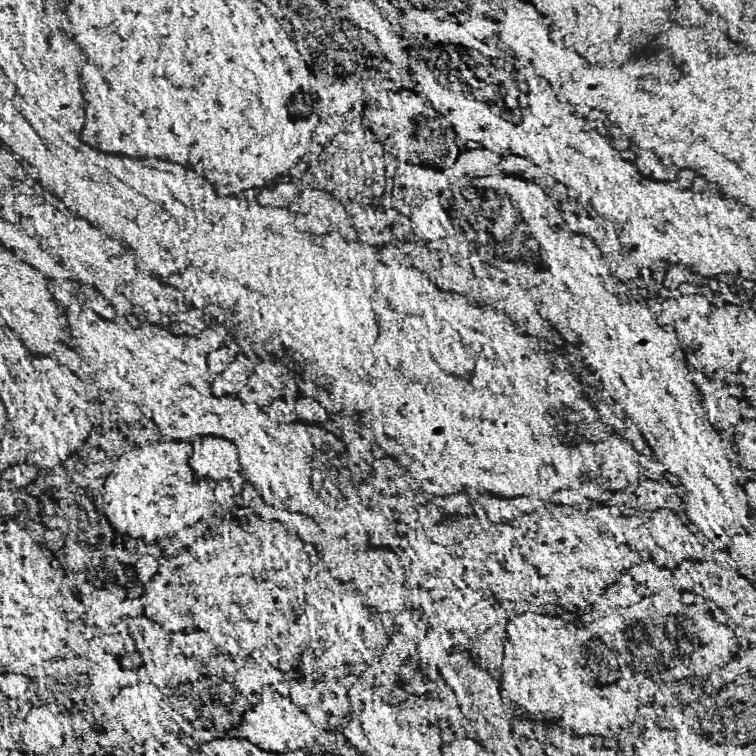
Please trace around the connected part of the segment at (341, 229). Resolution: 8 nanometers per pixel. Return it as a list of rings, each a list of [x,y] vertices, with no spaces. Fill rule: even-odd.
[[[305,189],[301,193],[297,227],[301,231],[309,231],[317,235],[335,231],[343,235],[343,239],[347,241],[357,239],[357,233],[343,205],[331,193],[321,191],[321,189]]]

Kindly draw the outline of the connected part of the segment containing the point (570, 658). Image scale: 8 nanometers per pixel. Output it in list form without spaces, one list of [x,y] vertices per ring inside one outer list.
[[[523,613],[505,625],[507,643],[501,655],[501,689],[517,703],[525,705],[529,711],[539,711],[553,715],[563,727],[575,735],[591,735],[591,737],[613,737],[619,729],[627,729],[633,723],[637,703],[635,689],[637,683],[627,671],[625,665],[617,663],[617,655],[597,637],[591,635],[585,627],[575,627],[561,617],[539,615],[539,613]]]

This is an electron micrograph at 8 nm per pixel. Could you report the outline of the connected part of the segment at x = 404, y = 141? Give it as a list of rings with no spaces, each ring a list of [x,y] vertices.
[[[401,89],[401,91],[389,91],[387,93],[387,103],[365,103],[363,105],[363,115],[365,115],[365,123],[371,129],[371,133],[401,161],[405,159],[407,163],[415,163],[415,165],[427,165],[427,167],[447,167],[449,163],[455,161],[459,147],[457,147],[457,139],[453,129],[449,127],[449,123],[437,113],[433,111],[419,95],[415,95],[409,89]]]

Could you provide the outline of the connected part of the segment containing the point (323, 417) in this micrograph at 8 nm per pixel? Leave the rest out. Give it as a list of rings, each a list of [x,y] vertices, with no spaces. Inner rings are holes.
[[[301,397],[295,401],[295,411],[299,413],[301,419],[309,421],[309,423],[323,423],[327,421],[327,409],[317,403],[315,399],[311,397]]]

